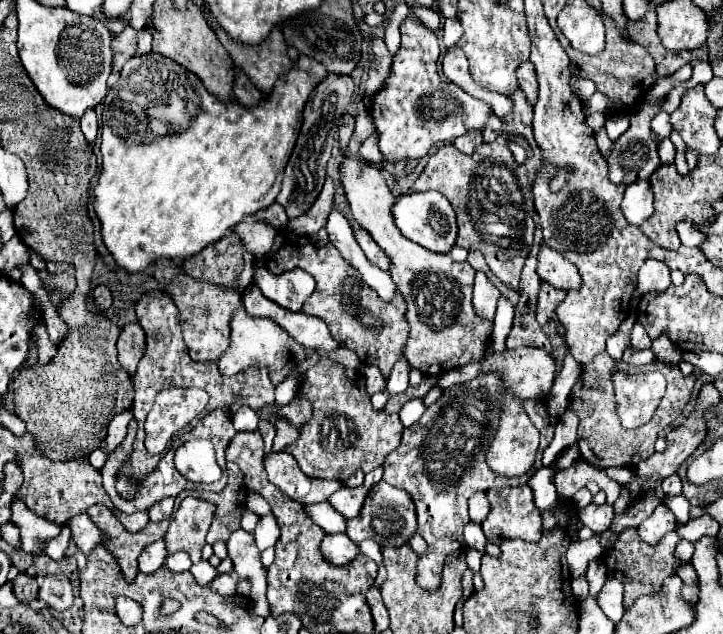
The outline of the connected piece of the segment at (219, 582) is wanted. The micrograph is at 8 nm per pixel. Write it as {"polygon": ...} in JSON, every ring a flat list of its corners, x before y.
{"polygon":[[219,574,209,584,209,588,215,590,215,594,221,594,221,596,231,596,235,592,235,586,237,586,237,580,231,574]]}

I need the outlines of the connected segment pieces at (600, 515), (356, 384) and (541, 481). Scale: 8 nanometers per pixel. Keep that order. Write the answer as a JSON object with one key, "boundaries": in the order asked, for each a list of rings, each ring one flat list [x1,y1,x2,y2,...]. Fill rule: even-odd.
{"boundaries":[[[590,503,578,510,579,518,583,525,590,528,594,533,601,533,609,529,613,516,613,506,607,503,596,505]],[[323,358,317,366,307,370,303,392,313,404,313,418,299,430,301,438,291,444,287,452,293,454,307,476,345,482,357,470,367,474,381,466,383,458,397,450,403,432,399,414,385,414,371,406,363,376,357,370],[321,372,323,376,319,376]],[[541,468,529,480,529,486,533,490,535,504,537,504,539,510,551,510,557,504,557,500,559,500,555,484,553,484,553,476,555,476,555,470]]]}

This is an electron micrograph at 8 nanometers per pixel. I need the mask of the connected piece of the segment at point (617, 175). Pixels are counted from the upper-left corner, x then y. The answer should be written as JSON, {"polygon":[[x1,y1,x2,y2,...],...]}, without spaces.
{"polygon":[[665,98,653,102,653,104,645,104,645,106,637,106,633,112,631,112,631,126,629,130,613,142,613,150,607,158,607,166,609,166,609,180,613,184,633,184,637,180,647,180,659,166,661,166,661,160,659,160,659,154,657,154,657,142,651,138,653,130,651,130,651,120,653,116,663,108,665,104]]}

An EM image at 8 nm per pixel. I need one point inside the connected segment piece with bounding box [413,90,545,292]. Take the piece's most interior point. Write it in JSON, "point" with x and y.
{"point":[490,207]}

